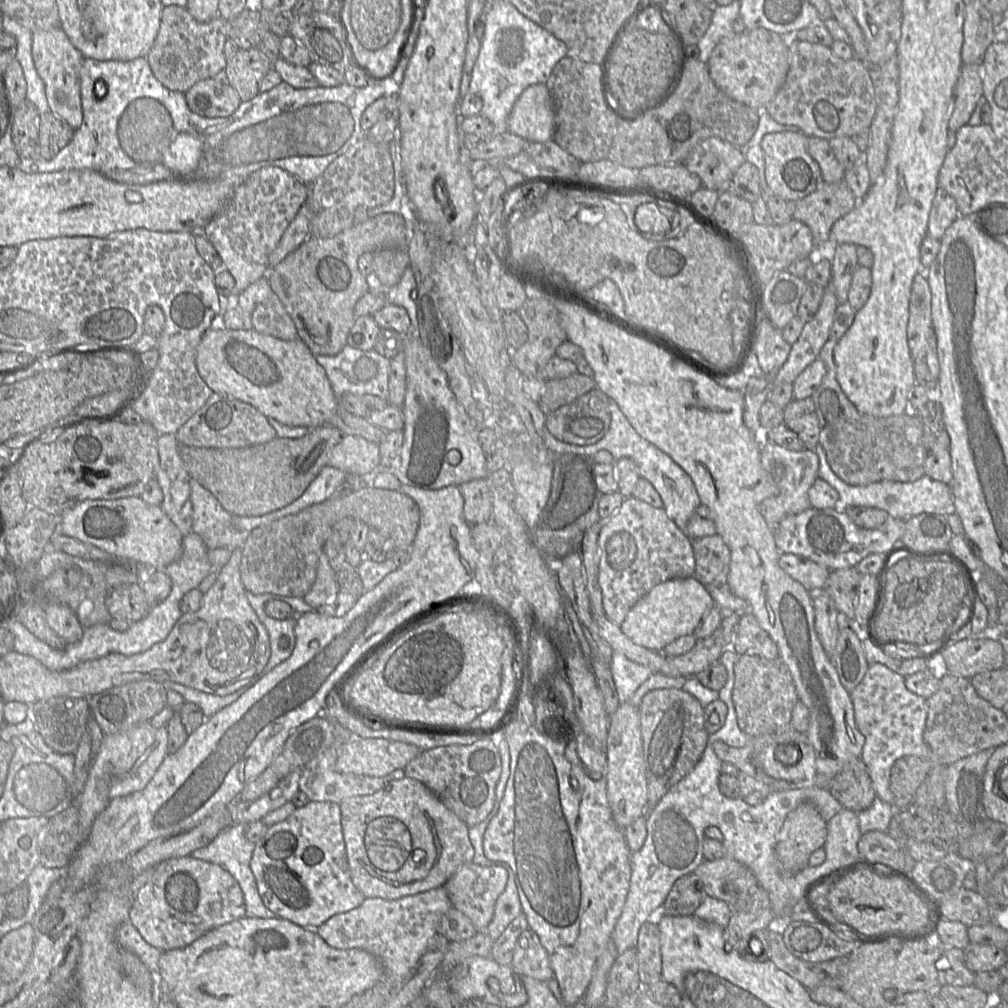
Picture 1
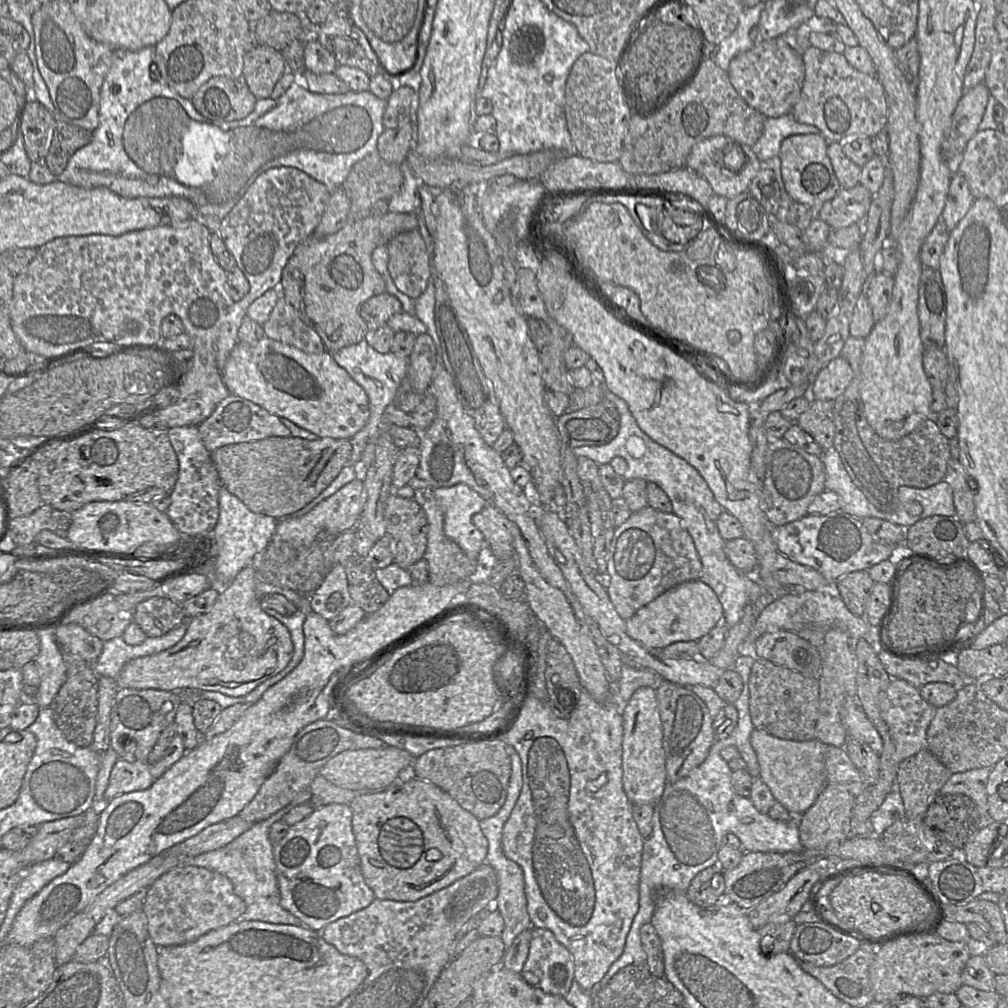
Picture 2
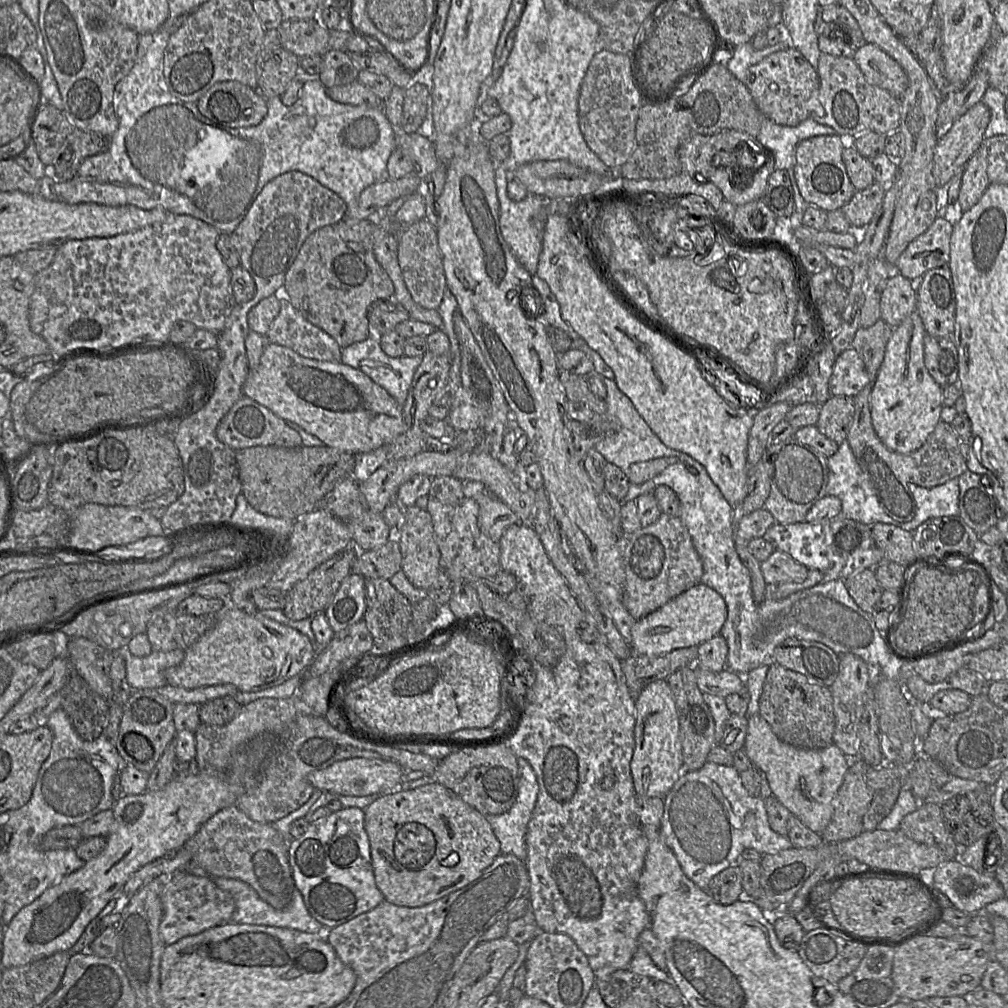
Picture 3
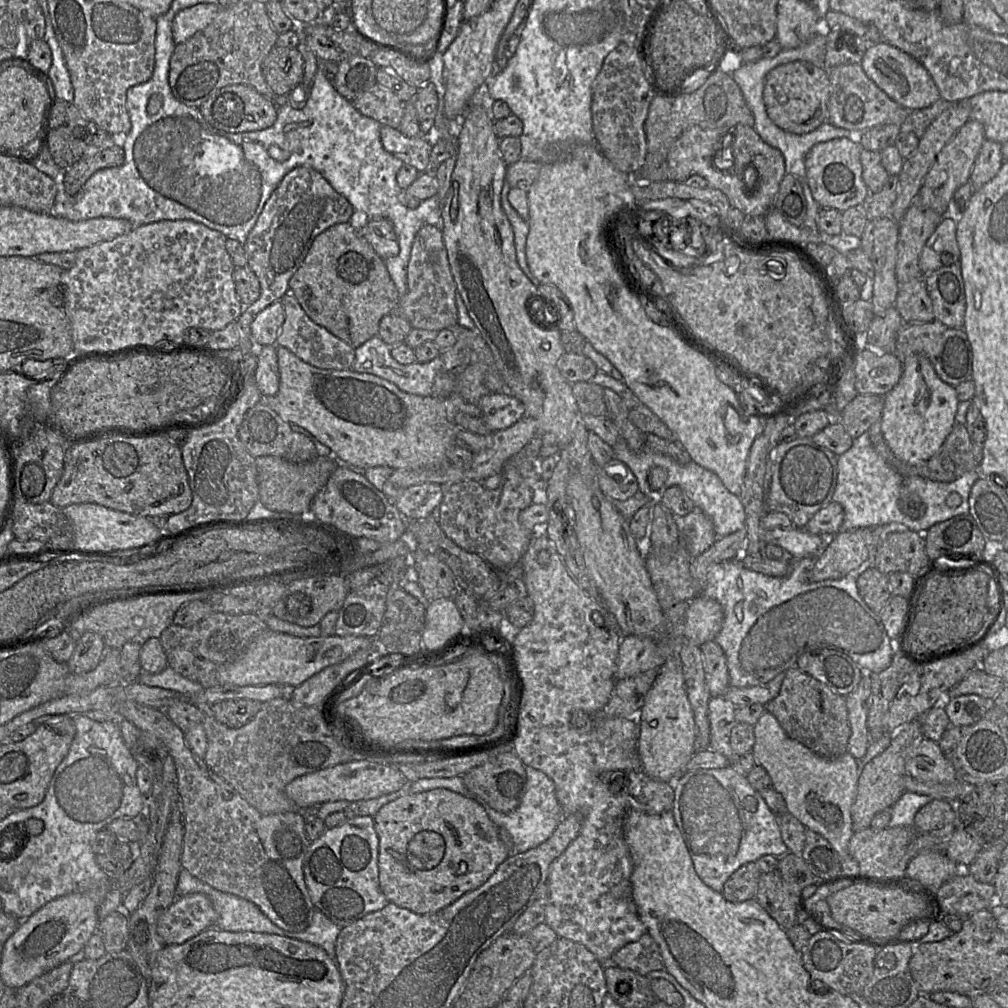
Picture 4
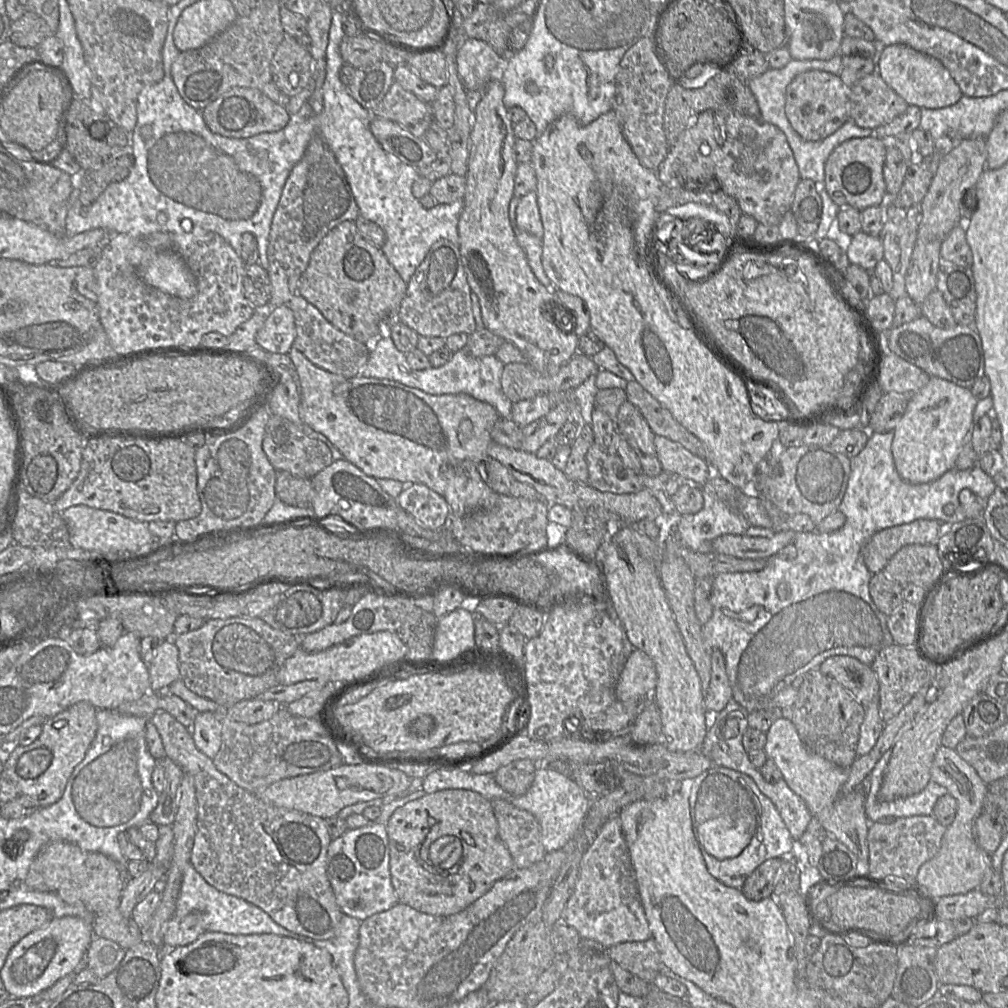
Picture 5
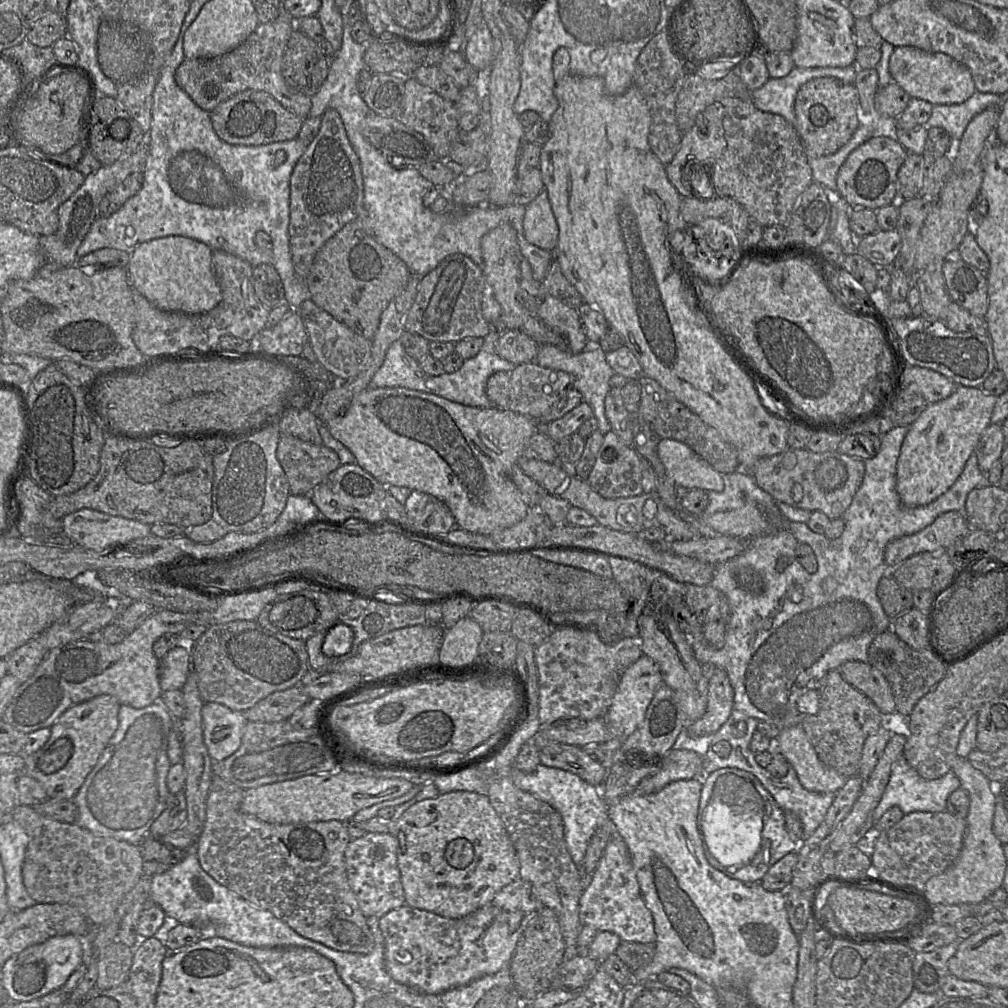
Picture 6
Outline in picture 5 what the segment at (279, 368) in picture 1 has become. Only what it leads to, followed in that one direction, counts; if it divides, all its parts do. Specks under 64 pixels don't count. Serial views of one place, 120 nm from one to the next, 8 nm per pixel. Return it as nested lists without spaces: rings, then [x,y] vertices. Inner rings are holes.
[[[294,347],[290,349],[288,356],[291,359],[299,378],[301,393],[299,416],[301,421],[311,429],[324,435],[341,452],[344,460],[347,460],[355,465],[366,475],[374,479],[394,479],[402,482],[403,484],[425,485],[446,500],[450,507],[451,515],[456,517],[462,517],[475,511],[492,509],[498,503],[501,496],[509,496],[501,495],[492,490],[482,480],[477,469],[479,463],[487,457],[487,448],[492,443],[490,435],[491,429],[495,422],[500,418],[497,410],[488,403],[476,400],[475,398],[463,393],[432,395],[391,380],[367,378],[361,375],[357,375],[352,378],[345,378],[317,367],[310,362],[302,352]]]

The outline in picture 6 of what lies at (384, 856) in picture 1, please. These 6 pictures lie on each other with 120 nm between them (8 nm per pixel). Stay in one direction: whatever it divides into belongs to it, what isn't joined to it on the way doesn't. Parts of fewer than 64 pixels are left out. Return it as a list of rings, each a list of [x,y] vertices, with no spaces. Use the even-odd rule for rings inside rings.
[[[453,791],[425,799],[397,820],[398,868],[405,904],[447,918],[462,918],[490,903],[503,887],[520,879],[515,848],[487,794]]]

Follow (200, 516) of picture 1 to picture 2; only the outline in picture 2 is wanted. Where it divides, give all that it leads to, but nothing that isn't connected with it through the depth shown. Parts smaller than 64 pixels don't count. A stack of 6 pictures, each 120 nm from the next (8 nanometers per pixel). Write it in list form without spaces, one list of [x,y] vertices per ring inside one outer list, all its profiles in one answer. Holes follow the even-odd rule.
[[[221,487],[217,524],[211,534],[202,537],[202,543],[214,566],[215,581],[211,582],[211,588],[219,594],[223,593],[243,568],[252,566],[256,556],[264,551],[275,536],[279,521],[251,511],[239,498]]]

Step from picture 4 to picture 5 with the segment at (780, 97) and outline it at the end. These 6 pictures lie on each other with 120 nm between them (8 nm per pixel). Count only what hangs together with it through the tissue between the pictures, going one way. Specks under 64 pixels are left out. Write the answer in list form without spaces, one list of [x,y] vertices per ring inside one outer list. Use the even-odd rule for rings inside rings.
[[[810,70],[798,74],[786,88],[786,116],[794,130],[805,140],[822,140],[850,120],[849,88],[832,73]]]

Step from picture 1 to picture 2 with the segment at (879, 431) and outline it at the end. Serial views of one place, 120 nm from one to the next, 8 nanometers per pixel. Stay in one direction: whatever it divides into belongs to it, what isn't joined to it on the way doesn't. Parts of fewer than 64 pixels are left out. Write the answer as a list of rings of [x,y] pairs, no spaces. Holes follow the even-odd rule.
[[[850,336],[841,351],[840,356],[844,357],[850,364],[854,378],[844,393],[834,401],[833,414],[835,422],[835,435],[833,446],[838,452],[841,462],[850,476],[852,482],[862,491],[868,501],[882,512],[893,512],[900,503],[898,488],[910,486],[925,489],[944,480],[947,465],[952,458],[949,439],[945,437],[935,420],[925,420],[916,430],[903,438],[892,441],[879,436],[867,421],[864,406],[859,394],[859,383],[861,380],[861,358],[865,345],[865,338]]]

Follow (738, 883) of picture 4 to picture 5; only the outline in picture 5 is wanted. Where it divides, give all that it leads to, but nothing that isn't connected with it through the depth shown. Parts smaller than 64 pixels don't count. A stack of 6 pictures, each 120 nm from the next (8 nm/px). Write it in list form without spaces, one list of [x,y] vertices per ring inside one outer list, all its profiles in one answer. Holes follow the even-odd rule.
[[[771,858],[759,865],[745,880],[741,891],[753,901],[773,896],[775,886],[780,879],[782,858]]]

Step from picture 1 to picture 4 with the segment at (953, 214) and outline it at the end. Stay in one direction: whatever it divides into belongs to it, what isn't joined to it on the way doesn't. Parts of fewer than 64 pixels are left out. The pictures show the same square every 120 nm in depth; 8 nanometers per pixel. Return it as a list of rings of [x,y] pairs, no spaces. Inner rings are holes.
[[[986,139],[981,146],[971,171],[969,181],[973,191],[981,189],[991,181],[999,172],[1003,163],[1001,144]]]

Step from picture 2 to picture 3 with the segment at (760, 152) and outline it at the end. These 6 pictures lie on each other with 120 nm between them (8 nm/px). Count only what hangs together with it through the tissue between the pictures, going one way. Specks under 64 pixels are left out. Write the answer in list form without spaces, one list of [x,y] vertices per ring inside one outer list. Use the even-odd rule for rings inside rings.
[[[762,114],[760,131],[756,137],[759,143],[771,152],[775,160],[775,169],[785,170],[789,175],[789,169],[794,169],[796,162],[797,145],[804,139],[819,135],[836,135],[836,130],[827,125],[822,125],[807,118],[796,126],[784,126],[775,123]]]

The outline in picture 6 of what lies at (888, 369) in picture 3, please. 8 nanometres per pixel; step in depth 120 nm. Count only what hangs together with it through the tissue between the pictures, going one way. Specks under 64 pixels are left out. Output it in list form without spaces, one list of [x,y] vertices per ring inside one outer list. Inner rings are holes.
[[[957,384],[949,397],[928,404],[909,426],[896,467],[896,491],[905,506],[929,504],[954,484],[968,458],[975,453],[982,432],[991,423],[997,399],[982,387]]]

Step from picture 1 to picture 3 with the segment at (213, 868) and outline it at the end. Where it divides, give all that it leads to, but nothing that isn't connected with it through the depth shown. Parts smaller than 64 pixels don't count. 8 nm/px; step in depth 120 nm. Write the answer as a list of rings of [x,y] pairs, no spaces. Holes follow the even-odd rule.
[[[185,871],[169,876],[162,889],[163,916],[159,933],[166,945],[231,921],[235,903],[231,894],[220,889],[207,877],[199,877]]]

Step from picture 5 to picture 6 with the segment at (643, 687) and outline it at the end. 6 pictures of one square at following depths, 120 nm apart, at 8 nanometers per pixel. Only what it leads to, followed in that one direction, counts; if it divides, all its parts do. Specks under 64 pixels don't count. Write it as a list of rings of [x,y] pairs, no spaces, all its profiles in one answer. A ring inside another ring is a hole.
[[[642,655],[623,673],[612,703],[603,716],[604,722],[612,730],[612,739],[599,744],[588,744],[582,748],[608,771],[613,765],[613,755],[620,751],[625,740],[640,726],[649,704],[663,683],[658,665],[648,656]]]

